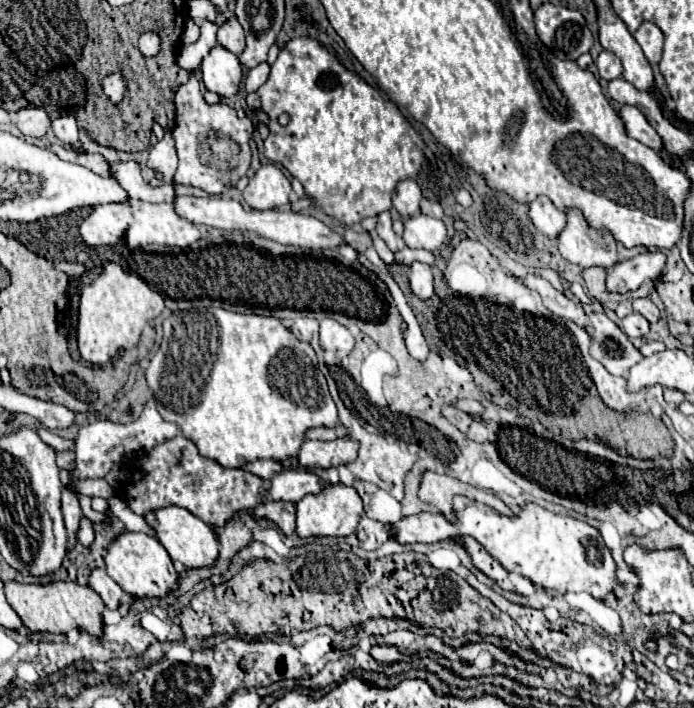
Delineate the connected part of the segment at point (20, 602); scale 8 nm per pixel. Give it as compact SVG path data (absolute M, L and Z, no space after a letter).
M6 581L4 593L10 607L18 613L22 623L30 631L66 633L68 629L84 629L90 635L102 635L102 609L104 603L100 595L88 585L78 585L72 581L50 581L50 583L18 583Z

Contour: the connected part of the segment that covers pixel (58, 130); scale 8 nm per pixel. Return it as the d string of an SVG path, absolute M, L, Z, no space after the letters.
M74 115L52 119L52 131L62 143L70 143L70 145L78 143L78 125L76 125Z

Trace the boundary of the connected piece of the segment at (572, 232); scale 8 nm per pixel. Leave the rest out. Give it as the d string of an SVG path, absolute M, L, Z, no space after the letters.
M566 211L566 227L556 237L560 255L580 267L610 267L618 261L616 239L606 229L594 229L584 219L582 211Z

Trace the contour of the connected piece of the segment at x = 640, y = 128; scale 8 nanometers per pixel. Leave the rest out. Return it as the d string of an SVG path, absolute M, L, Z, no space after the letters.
M624 105L620 111L618 111L618 117L622 119L624 123L624 129L630 137L638 139L640 143L648 145L650 149L658 151L662 147L662 139L658 137L658 133L652 129L652 125L646 121L646 117L642 115L642 111L638 107L632 107L632 105Z

